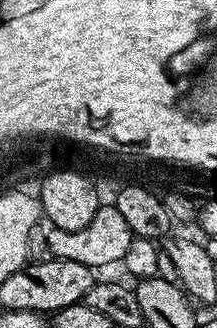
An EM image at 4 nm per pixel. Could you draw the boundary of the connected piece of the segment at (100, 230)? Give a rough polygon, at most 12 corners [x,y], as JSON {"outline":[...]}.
{"outline":[[113,203],[83,230],[61,231],[40,216],[28,258],[121,263],[133,237]]}

